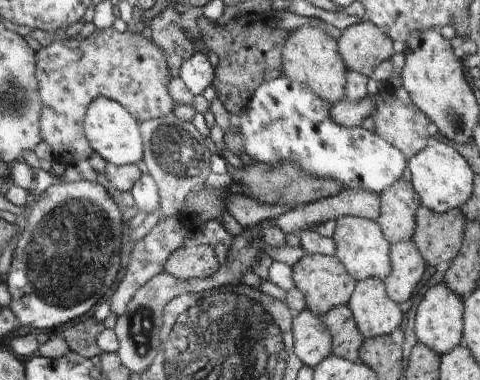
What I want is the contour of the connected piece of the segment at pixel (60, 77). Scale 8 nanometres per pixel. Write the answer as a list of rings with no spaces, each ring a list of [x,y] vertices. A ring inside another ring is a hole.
[[[114,28],[95,29],[86,36],[76,50],[68,48],[62,42],[52,42],[38,50],[37,54],[38,96],[42,98],[41,136],[52,149],[53,158],[66,166],[77,165],[87,161],[93,154],[86,134],[83,120],[86,108],[98,96],[106,96],[126,108],[139,122],[162,118],[173,112],[175,102],[168,92],[168,84],[172,80],[166,62],[166,54],[154,41],[143,37],[140,32],[126,29],[118,32]]]

